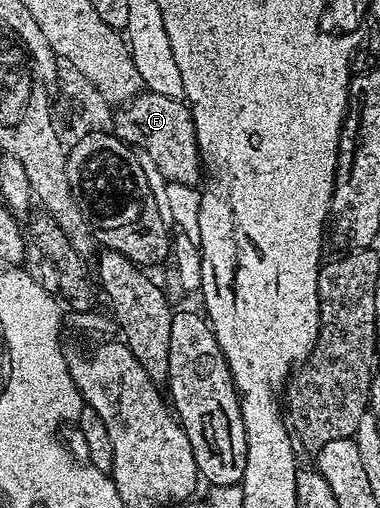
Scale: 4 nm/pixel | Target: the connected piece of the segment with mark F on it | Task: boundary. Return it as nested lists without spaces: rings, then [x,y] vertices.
[[[146,91],[121,104],[117,111],[123,123],[122,142],[152,157],[161,173],[204,173],[202,158],[198,155],[194,118],[182,99],[160,97],[160,93]]]

